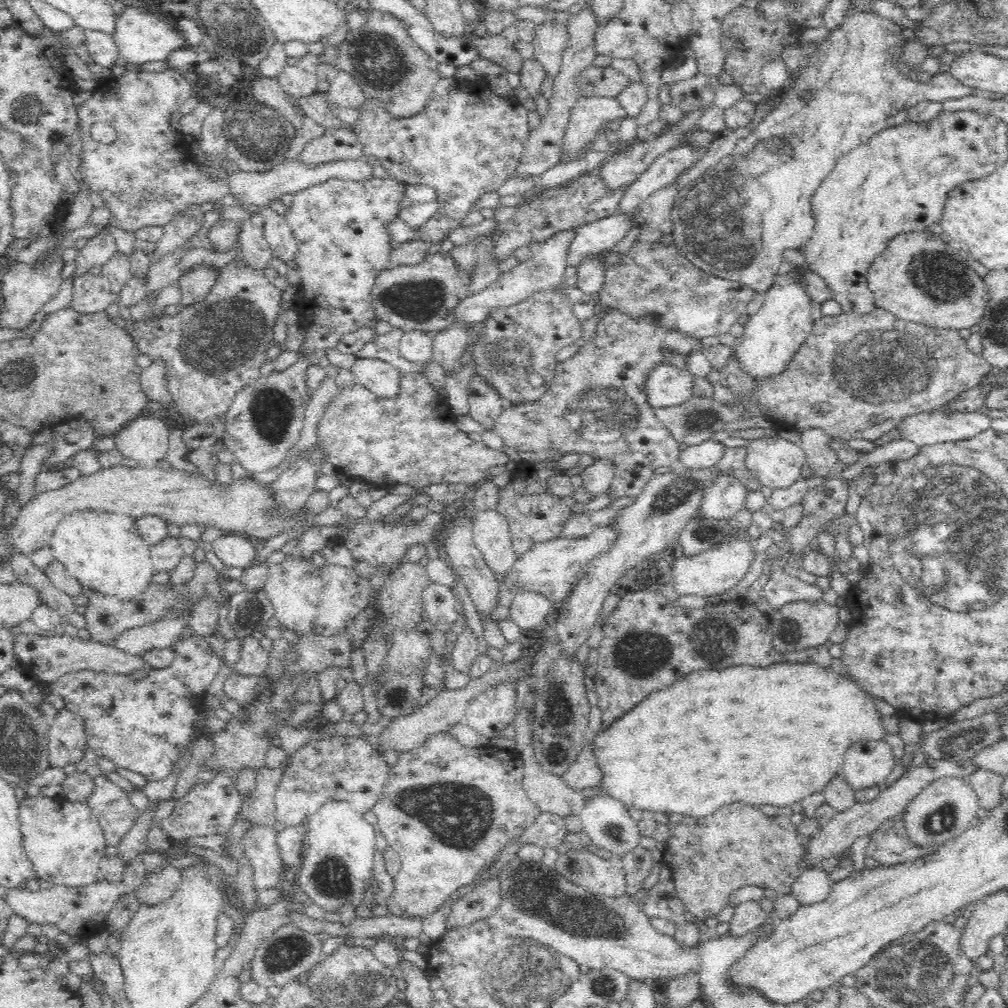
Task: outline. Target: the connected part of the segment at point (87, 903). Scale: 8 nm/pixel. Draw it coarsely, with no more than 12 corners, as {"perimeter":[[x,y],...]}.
{"perimeter":[[156,851],[128,860],[122,878],[84,886],[8,889],[4,900],[28,923],[54,924],[87,939],[114,901],[134,893]]}

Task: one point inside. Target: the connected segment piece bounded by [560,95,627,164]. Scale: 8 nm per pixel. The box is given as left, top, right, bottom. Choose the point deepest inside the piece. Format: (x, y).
(586, 118)

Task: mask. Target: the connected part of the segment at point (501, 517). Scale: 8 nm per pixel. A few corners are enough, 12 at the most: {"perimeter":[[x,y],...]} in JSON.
{"perimeter":[[497,507],[474,510],[473,539],[486,564],[505,573],[519,555]]}

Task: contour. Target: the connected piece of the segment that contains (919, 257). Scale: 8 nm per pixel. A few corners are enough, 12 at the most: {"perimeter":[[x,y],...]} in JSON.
{"perimeter":[[902,233],[868,271],[875,306],[977,324],[982,279],[956,245]]}

